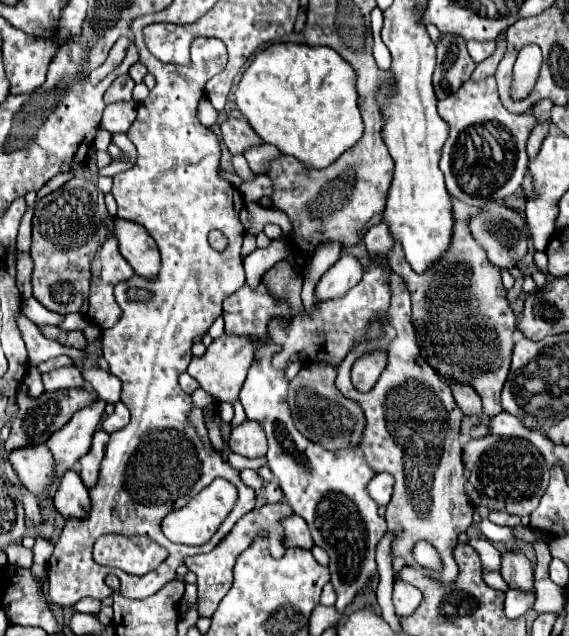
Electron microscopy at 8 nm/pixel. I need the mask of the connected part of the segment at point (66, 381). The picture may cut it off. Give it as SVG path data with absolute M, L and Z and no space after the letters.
M76 366L72 368L58 368L50 374L42 376L46 390L70 390L70 388L84 388L86 382Z

